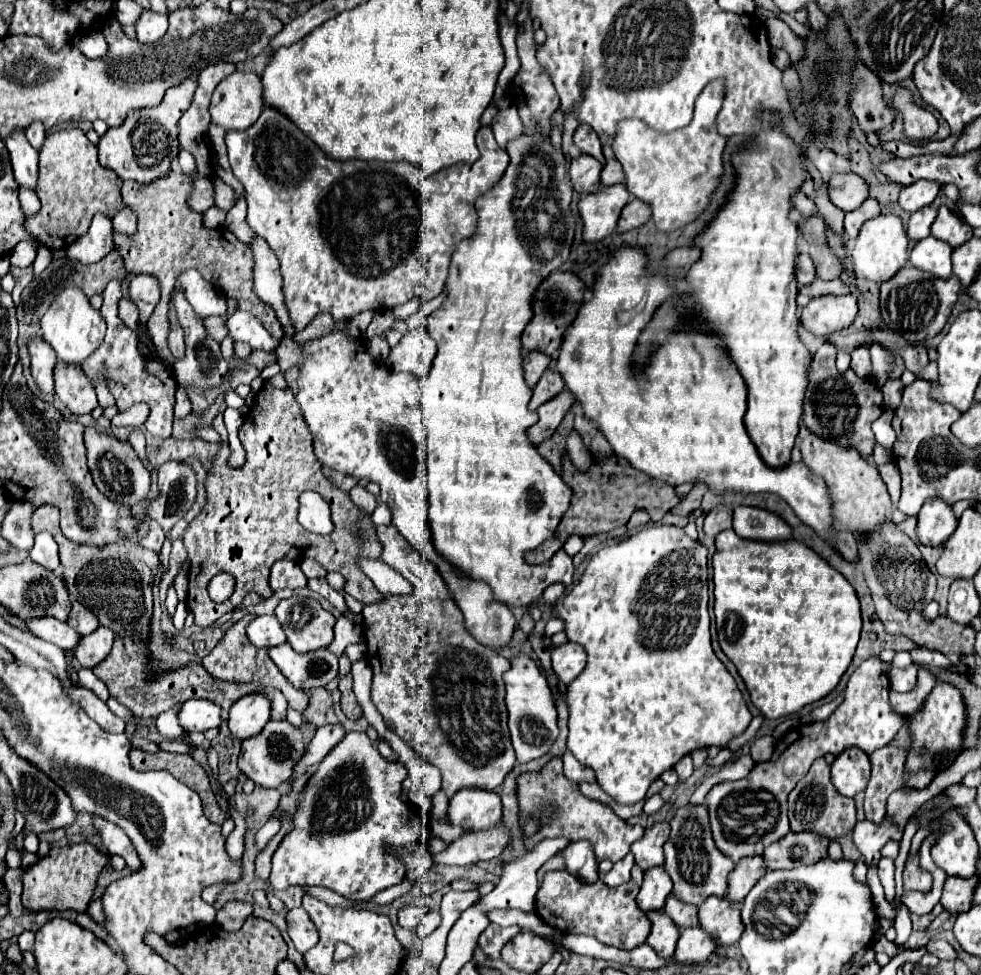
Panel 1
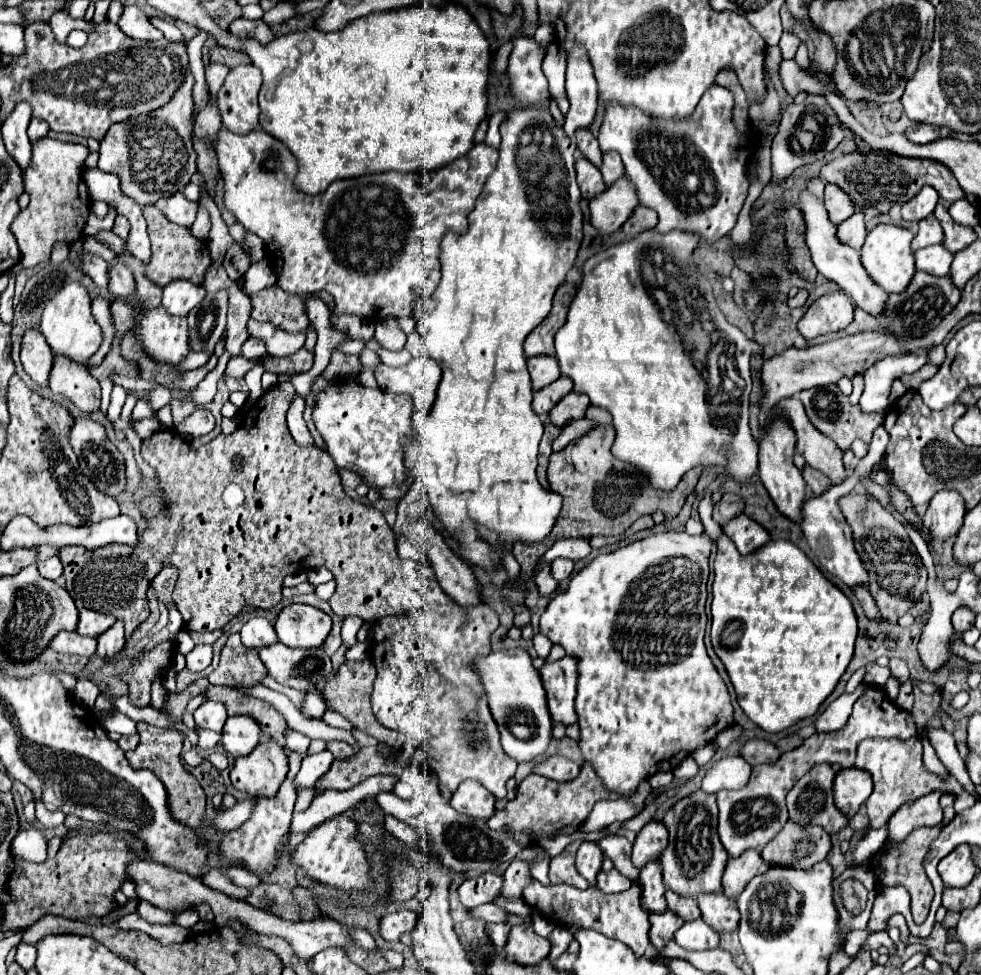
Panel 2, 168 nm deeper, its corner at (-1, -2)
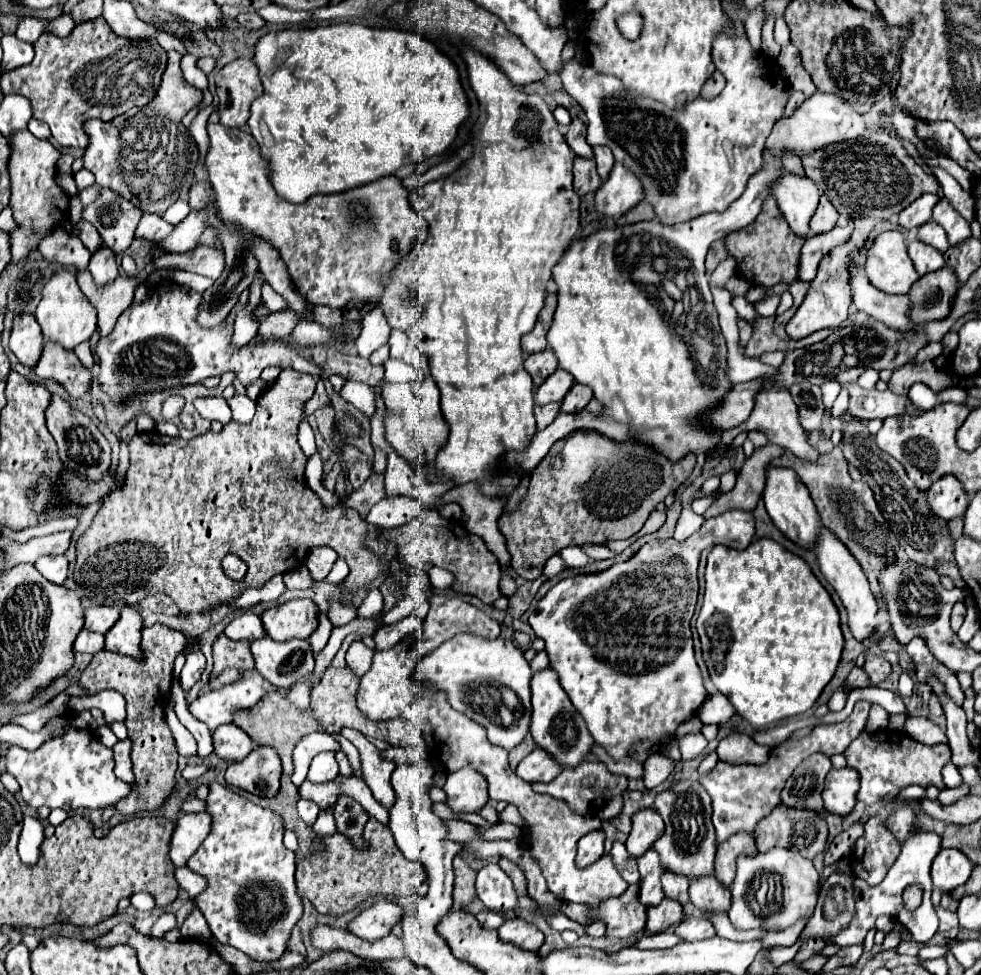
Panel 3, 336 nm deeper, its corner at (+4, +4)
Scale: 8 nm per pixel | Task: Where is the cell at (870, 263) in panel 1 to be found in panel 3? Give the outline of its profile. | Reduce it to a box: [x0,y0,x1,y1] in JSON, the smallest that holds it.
[867,230,919,294]

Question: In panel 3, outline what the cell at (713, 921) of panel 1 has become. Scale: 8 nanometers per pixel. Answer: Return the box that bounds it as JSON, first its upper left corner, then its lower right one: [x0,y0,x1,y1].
[689,876,731,910]

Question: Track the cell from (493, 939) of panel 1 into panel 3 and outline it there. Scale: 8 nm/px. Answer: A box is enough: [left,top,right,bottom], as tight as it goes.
[477,912,503,928]

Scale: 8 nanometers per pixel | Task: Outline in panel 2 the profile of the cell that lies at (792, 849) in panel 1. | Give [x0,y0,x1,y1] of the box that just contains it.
[762,822,830,868]

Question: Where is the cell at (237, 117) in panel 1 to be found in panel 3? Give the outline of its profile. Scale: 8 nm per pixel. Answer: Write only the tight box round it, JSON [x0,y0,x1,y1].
[215,58,263,128]

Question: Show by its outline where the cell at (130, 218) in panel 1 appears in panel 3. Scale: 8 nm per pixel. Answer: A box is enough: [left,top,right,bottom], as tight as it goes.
[83,190,141,254]

